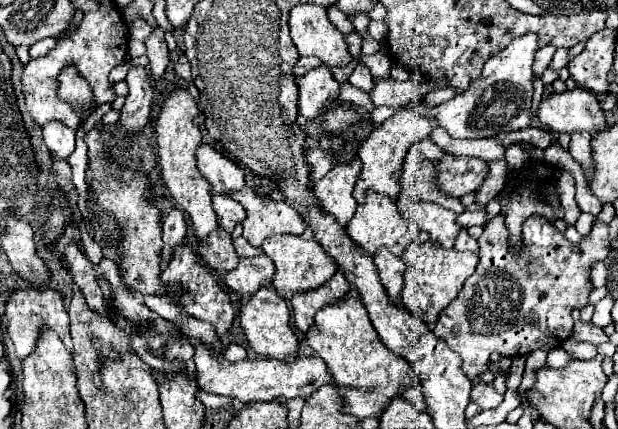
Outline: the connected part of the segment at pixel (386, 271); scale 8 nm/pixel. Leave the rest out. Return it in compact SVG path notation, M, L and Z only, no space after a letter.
M382 248L382 252L378 252L378 256L374 258L374 264L382 286L386 288L386 294L390 296L390 300L396 300L404 286L404 260Z

